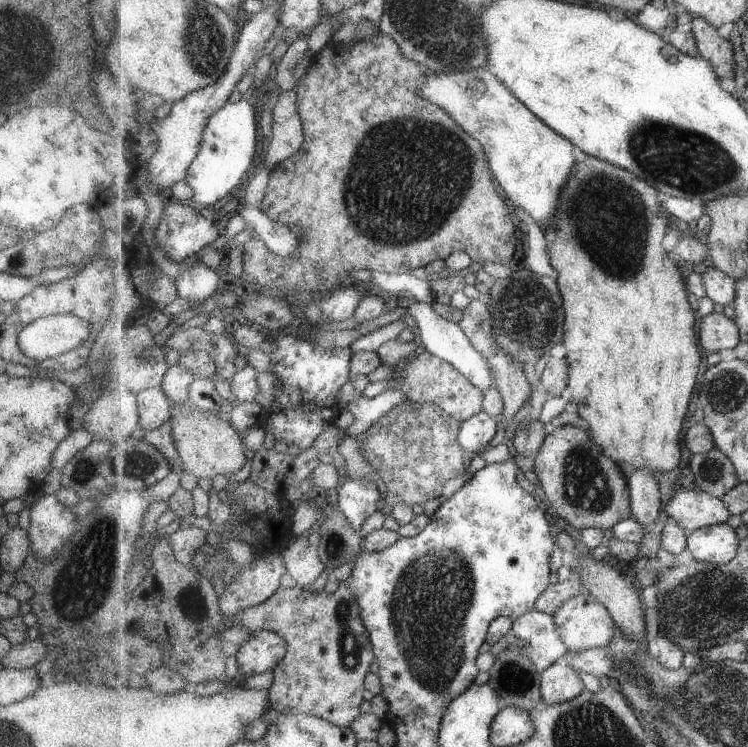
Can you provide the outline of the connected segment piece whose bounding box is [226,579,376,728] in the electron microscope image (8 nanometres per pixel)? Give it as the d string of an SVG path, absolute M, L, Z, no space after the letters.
M347 579L332 593L314 595L301 594L297 586L289 589L281 586L269 600L245 609L235 619L226 619L226 625L271 631L287 640L287 654L275 668L274 686L269 690L272 708L279 716L309 713L345 728L361 714L359 706L365 700L365 676L376 661L376 652L360 612Z

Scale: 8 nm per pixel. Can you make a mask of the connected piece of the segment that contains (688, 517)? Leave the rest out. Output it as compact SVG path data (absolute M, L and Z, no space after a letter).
M683 489L682 492L675 493L667 502L665 511L669 519L673 519L689 533L725 524L732 515L723 499L701 489Z

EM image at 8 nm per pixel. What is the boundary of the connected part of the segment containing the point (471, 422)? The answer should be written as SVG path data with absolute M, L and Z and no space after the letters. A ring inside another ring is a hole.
M483 410L463 422L460 428L459 441L463 448L476 454L495 438L495 434L499 432L497 426L499 426L497 418Z

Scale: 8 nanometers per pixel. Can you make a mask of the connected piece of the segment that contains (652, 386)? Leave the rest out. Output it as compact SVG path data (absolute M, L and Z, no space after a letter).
M583 154L577 158L576 166L572 172L572 178L568 180L569 186L565 186L565 192L561 192L561 208L557 208L559 216L559 230L547 231L547 250L551 256L550 264L559 272L561 294L563 294L566 319L564 322L564 342L567 350L567 361L569 362L568 386L572 392L571 400L578 406L578 413L591 424L591 432L595 434L595 442L605 450L607 456L611 456L617 464L631 464L635 468L647 468L653 466L653 473L660 474L677 468L681 458L681 436L685 428L685 418L689 412L689 402L693 398L699 368L703 362L701 356L702 348L699 348L700 336L699 326L695 310L691 308L689 296L685 294L685 280L679 266L673 264L667 250L663 248L663 238L671 230L671 216L659 198L659 192L655 186L651 186L647 180L643 180L634 172L617 166L602 158Z

